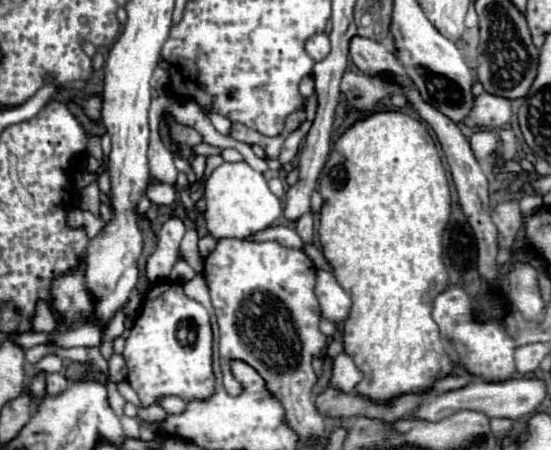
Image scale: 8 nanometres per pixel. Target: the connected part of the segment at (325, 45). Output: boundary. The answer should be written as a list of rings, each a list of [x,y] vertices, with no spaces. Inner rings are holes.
[[[318,33],[318,35],[312,35],[306,45],[304,45],[306,53],[314,59],[314,61],[320,61],[324,59],[324,55],[328,55],[330,51],[330,39],[326,33]]]

